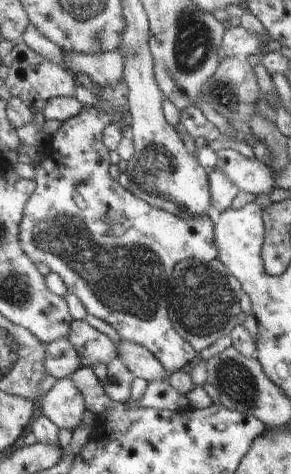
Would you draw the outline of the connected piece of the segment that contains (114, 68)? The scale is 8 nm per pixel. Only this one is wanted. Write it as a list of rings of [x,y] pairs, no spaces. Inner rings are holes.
[[[118,50],[106,53],[93,52],[90,55],[76,55],[64,52],[64,66],[70,73],[74,71],[86,75],[98,87],[114,87],[123,81],[123,58]]]

